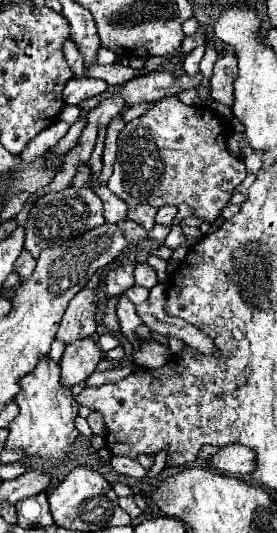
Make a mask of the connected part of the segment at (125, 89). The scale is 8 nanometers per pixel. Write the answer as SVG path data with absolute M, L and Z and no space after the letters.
M156 71L156 73L148 73L144 77L130 79L122 85L112 85L104 93L84 99L78 107L84 111L92 111L104 99L112 99L112 97L124 99L124 107L134 107L140 103L152 103L164 95L172 95L172 93L180 93L190 87L198 87L200 81L202 81L202 75L196 75L196 77L184 75L184 77L176 79L168 71Z

